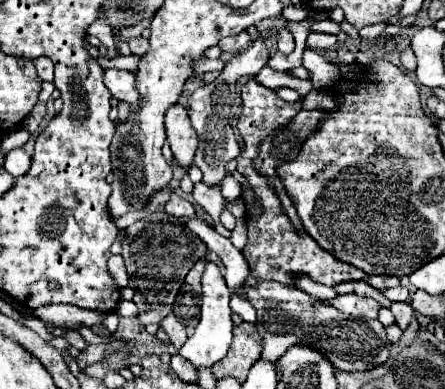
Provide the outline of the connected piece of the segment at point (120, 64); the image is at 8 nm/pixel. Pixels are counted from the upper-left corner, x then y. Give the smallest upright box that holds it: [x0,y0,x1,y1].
[97,54,141,71]

